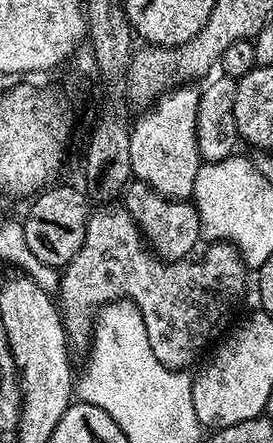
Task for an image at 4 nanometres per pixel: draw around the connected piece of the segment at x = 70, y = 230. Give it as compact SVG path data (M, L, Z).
M51 187L41 190L31 200L32 208L22 222L30 252L46 265L63 269L84 247L90 206L76 187Z

